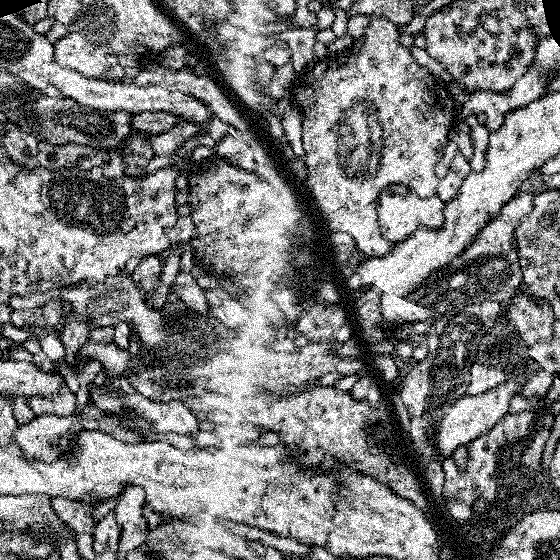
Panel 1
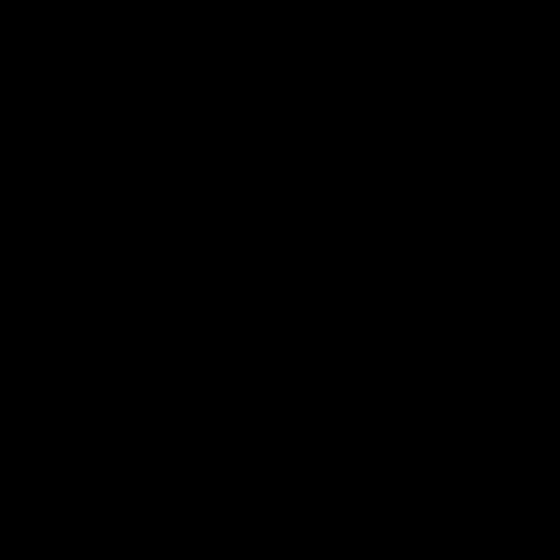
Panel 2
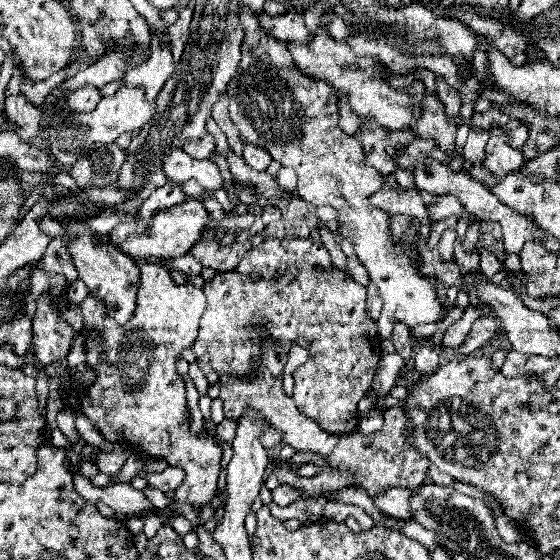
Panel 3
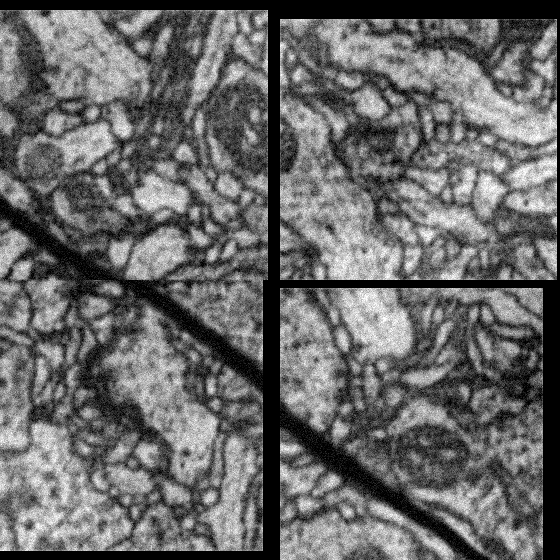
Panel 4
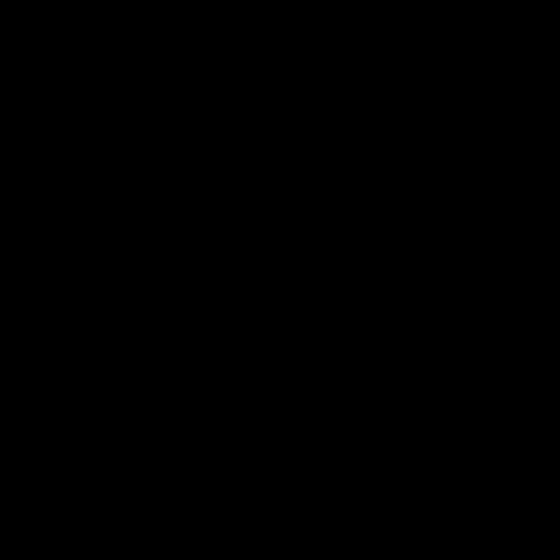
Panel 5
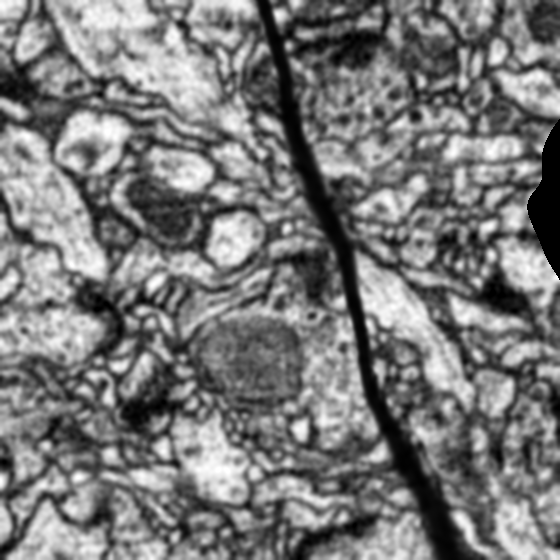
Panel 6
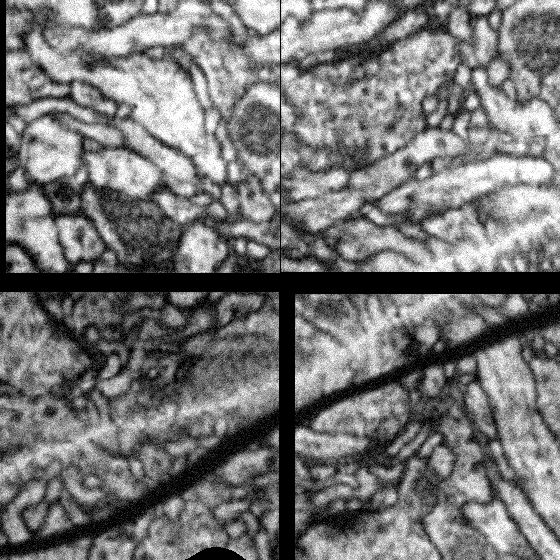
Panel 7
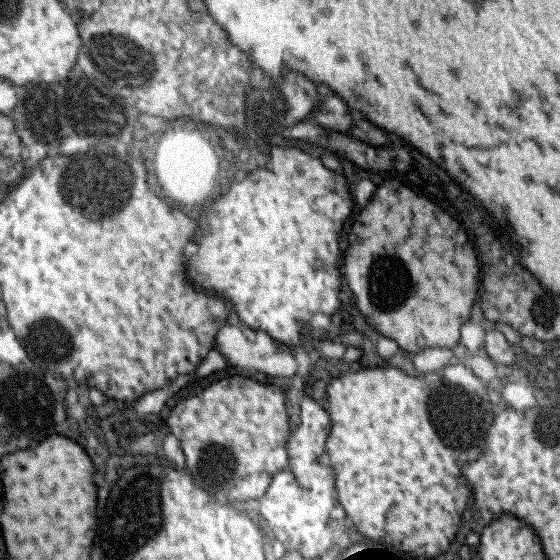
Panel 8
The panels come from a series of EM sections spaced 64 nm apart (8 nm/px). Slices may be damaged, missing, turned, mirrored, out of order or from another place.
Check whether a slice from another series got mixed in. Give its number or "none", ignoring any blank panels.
8

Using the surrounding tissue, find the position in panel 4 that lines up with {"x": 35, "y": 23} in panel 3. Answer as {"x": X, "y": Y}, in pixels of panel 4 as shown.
{"x": 4, "y": 54}

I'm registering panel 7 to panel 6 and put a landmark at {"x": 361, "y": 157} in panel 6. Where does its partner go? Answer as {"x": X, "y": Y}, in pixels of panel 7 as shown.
{"x": 375, "y": 178}

